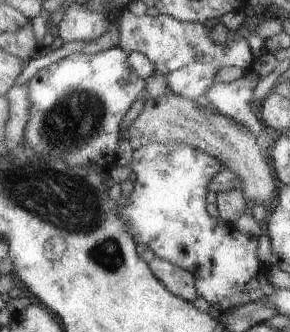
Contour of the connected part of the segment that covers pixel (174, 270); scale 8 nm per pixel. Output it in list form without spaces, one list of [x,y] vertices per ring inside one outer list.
[[[154,257],[149,262],[153,274],[173,293],[189,302],[199,298],[195,275],[167,258]]]

